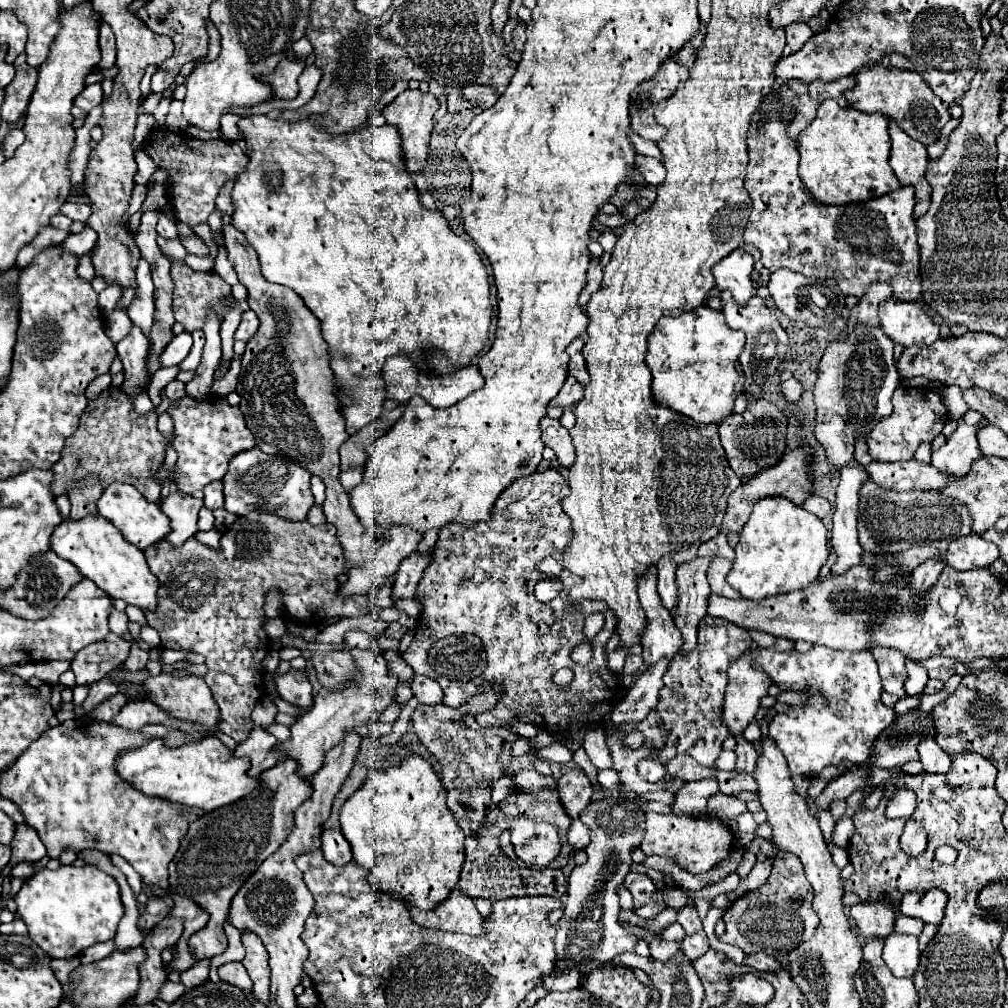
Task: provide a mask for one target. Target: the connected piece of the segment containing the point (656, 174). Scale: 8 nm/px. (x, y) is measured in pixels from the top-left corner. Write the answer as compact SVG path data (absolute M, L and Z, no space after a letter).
M637 155L635 157L635 167L637 171L641 171L643 179L647 185L659 185L663 183L663 177L665 177L665 169L663 169L663 163L659 159L651 159L651 157L643 157L643 155Z

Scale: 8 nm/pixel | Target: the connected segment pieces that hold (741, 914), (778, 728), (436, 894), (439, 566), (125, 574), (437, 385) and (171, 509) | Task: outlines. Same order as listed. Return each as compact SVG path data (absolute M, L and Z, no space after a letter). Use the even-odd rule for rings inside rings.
M779 851L773 861L773 869L769 879L757 891L741 895L723 915L725 921L725 935L721 937L723 943L737 945L745 953L769 953L781 961L795 945L813 937L819 917L815 915L811 901L811 883L803 877L803 865L799 865L799 857L793 853ZM803 899L803 903L799 903Z
M755 647L751 651L751 667L763 671L783 691L803 691L807 695L805 705L791 705L789 711L777 713L769 725L769 739L783 751L789 771L793 775L815 777L829 765L839 765L847 759L853 765L861 765L869 759L869 751L879 733L893 723L895 711L881 703L881 677L875 659L869 651L831 651L827 647L811 647L807 653L781 653L773 649Z
M409 755L399 767L369 773L367 783L347 799L341 809L341 831L351 845L353 861L367 869L367 879L375 891L401 899L407 907L433 911L443 903L459 881L463 869L463 833L451 817L445 803L445 789L431 763L423 757Z
M547 469L543 473L535 471L529 477L515 479L499 495L499 499L495 501L491 509L491 519L487 523L479 523L471 527L463 527L463 525L443 527L439 531L439 541L435 545L437 549L435 549L433 561L423 571L423 577L417 585L415 597L421 603L421 615L417 617L415 637L411 645L407 647L407 651L403 653L403 659L415 669L415 673L433 677L441 685L445 693L443 703L449 707L461 707L463 701L467 701L467 697L475 693L475 689L479 689L483 681L487 681L487 677L495 677L495 681L503 681L507 685L507 693L503 695L499 709L493 709L491 713L483 713L483 715L479 713L477 723L481 727L521 721L521 723L531 723L539 729L545 729L553 735L563 735L563 733L569 733L567 727L571 723L577 723L579 727L605 725L603 731L605 731L607 745L611 749L613 769L619 775L621 793L629 793L629 791L649 793L657 789L665 789L665 783L649 783L637 775L637 763L649 757L653 749L655 751L663 749L669 735L661 727L661 717L657 709L651 709L649 715L639 723L645 735L645 745L637 751L625 749L621 745L621 735L615 735L617 729L613 727L613 721L611 721L611 711L627 695L627 687L621 683L621 677L611 673L607 667L605 645L615 631L615 619L617 619L615 613L611 613L611 609L603 601L599 601L599 605L573 607L567 599L567 591L561 591L561 595L553 599L551 603L541 603L533 595L533 587L537 585L537 581L541 581L541 573L537 571L535 565L549 555L561 561L563 549L571 541L571 521L561 507L561 501L569 493L571 489L561 471L555 471L555 469ZM593 611L605 613L605 625L597 637L587 639L585 633L579 633L577 619ZM585 641L591 643L593 657L589 663L575 663L571 659L571 651ZM563 667L569 667L575 673L575 677L569 685L555 685L553 675L555 671Z
M91 515L83 521L63 521L51 537L51 549L59 557L71 561L85 579L91 579L111 599L123 599L127 605L157 611L159 579L151 573L143 551L125 541L119 529L115 529L105 517Z
M395 355L395 357L389 357L385 361L383 379L385 379L385 385L387 385L387 399L407 403L413 395L419 395L431 407L437 407L437 409L455 405L457 401L465 399L471 391L477 391L477 389L481 389L485 385L477 365L467 365L463 369L459 369L459 371L449 373L449 375L425 375L413 365L413 361L409 357L403 357L403 355Z
M171 489L171 493L161 501L159 507L171 521L173 531L167 535L167 541L171 541L173 545L185 543L199 531L197 519L199 519L199 509L203 507L203 499L195 499L187 493Z

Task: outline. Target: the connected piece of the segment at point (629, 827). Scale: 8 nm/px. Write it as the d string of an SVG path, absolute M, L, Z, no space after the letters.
M591 803L579 817L591 827L591 841L585 847L587 863L575 867L567 879L567 897L563 917L555 929L555 953L557 975L543 981L547 991L571 991L579 987L579 965L585 961L611 961L625 951L635 951L637 939L627 933L619 923L619 887L623 887L625 875L631 871L631 853L637 849L645 835L643 811L601 811L599 803Z

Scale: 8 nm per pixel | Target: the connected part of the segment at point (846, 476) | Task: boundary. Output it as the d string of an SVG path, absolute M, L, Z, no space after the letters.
M849 465L841 469L841 481L837 487L837 505L835 505L835 515L833 515L833 531L831 531L831 547L837 555L837 561L831 567L831 575L841 575L847 569L861 565L861 555L863 549L859 545L857 537L857 517L859 517L859 489L863 487L863 481L867 481L867 471L861 465Z

